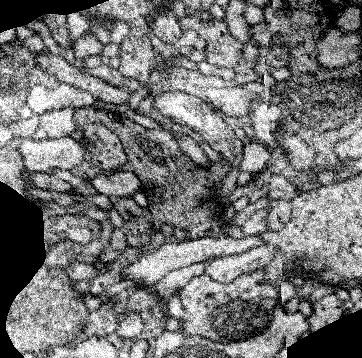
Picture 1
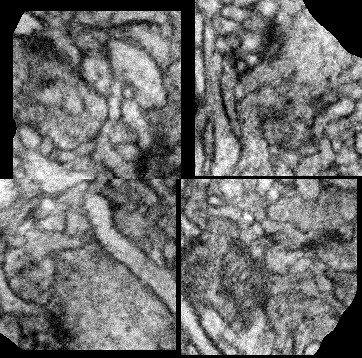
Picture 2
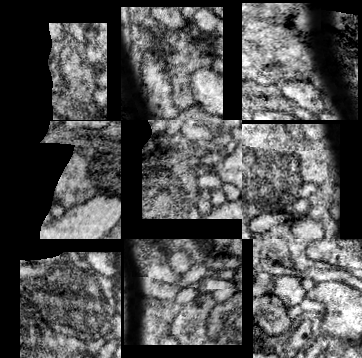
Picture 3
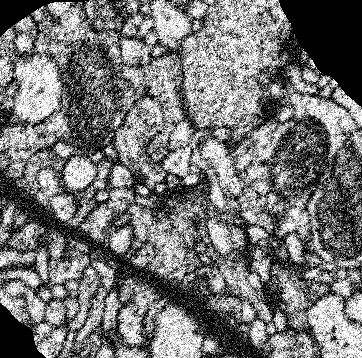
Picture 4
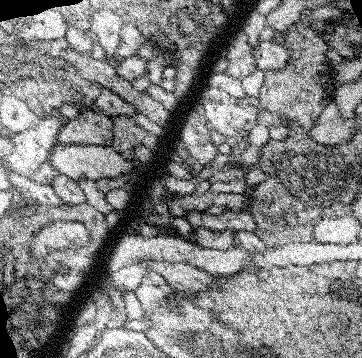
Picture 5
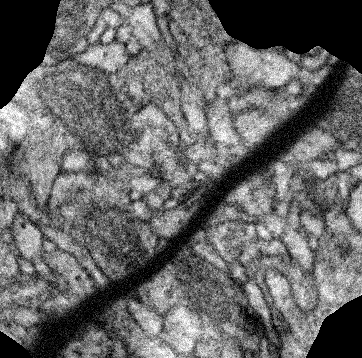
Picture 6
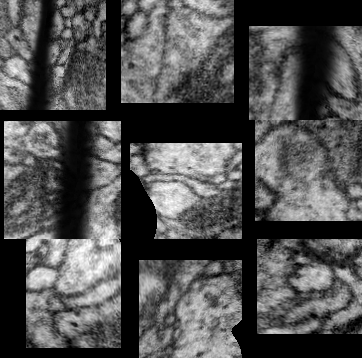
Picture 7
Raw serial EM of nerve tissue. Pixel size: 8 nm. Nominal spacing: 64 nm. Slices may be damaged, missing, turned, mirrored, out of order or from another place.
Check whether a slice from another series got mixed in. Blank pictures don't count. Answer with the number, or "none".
7

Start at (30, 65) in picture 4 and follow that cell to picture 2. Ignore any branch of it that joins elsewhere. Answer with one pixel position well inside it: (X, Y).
(280, 260)

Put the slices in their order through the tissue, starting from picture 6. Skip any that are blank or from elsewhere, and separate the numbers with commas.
6, 3, 4, 1, 5, 2

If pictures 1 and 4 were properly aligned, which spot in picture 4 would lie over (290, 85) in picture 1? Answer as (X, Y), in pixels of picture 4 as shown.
(73, 148)

